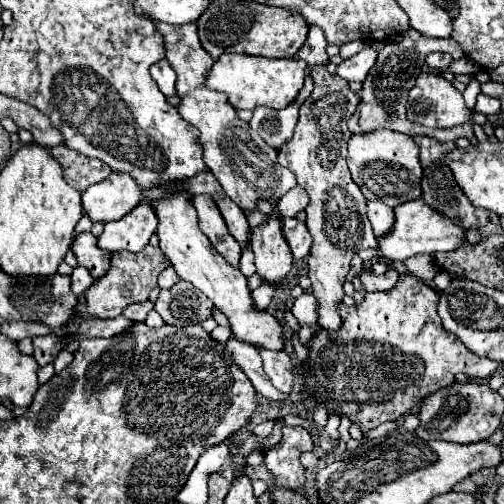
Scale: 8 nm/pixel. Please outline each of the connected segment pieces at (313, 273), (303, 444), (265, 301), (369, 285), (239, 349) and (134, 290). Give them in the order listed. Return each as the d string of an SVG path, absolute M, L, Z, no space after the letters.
M310 65L310 77L314 81L314 91L300 105L296 133L280 149L278 161L296 175L298 185L310 195L310 203L306 207L306 225L314 237L314 245L308 257L308 277L320 303L318 325L324 329L338 329L342 321L336 305L344 297L342 283L346 281L350 261L360 249L376 247L378 243L366 217L366 197L352 181L346 165L346 145L350 139L346 123L360 103L360 97L348 87L344 79L328 73L326 65Z
M284 427L284 435L278 445L264 453L264 463L274 475L274 483L284 489L298 489L304 485L304 467L298 455L312 451L312 437L304 427Z
M262 283L256 291L252 291L254 309L256 309L256 311L264 311L264 309L270 305L270 301L272 301L274 291L276 291L276 287L272 287L272 285L264 285L264 283Z
M390 269L384 275L374 275L374 273L366 273L362 271L362 283L364 283L364 291L388 291L398 283L400 273Z
M230 339L226 343L226 351L232 355L236 365L240 365L240 369L246 373L246 377L252 381L252 385L256 387L258 393L262 393L270 401L282 401L282 399L286 399L286 393L280 393L270 383L270 379L264 375L264 371L262 371L262 359L260 359L258 351L252 345L244 345L238 339Z
M146 245L140 253L128 253L128 251L114 253L110 259L108 273L104 277L100 277L100 281L94 279L92 287L86 293L88 313L94 317L102 317L102 319L110 317L112 319L112 317L118 317L128 305L148 301L150 291L156 287L158 275L168 267L172 267L172 263L164 257L160 247Z

